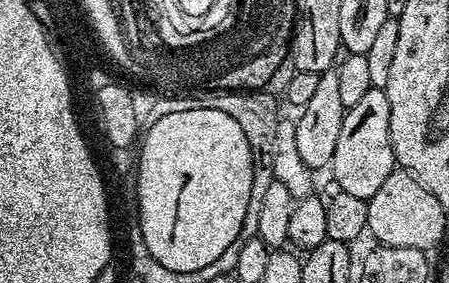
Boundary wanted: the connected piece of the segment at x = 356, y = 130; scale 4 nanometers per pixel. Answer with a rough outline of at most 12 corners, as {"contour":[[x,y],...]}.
{"contour":[[366,92],[344,111],[330,173],[369,199],[397,166],[390,100]]}

